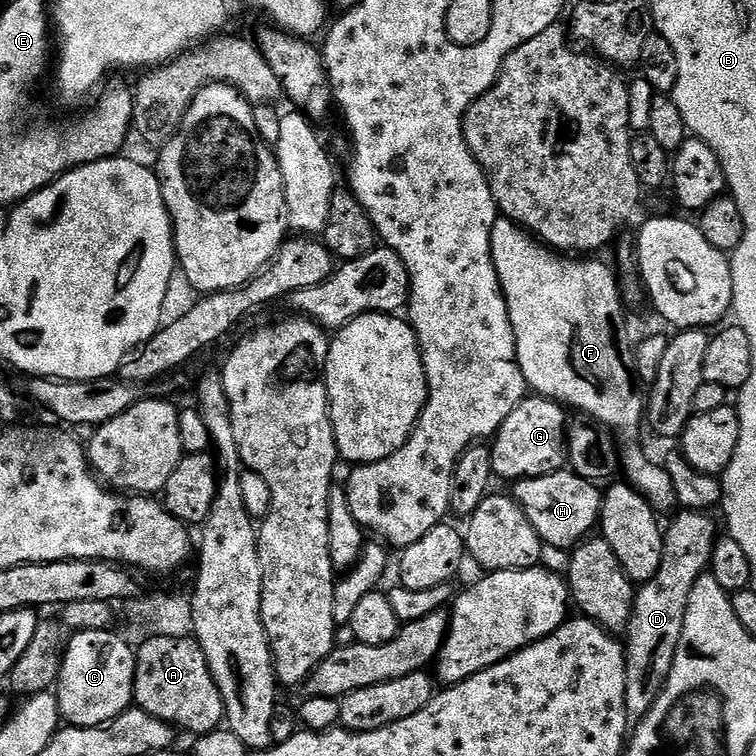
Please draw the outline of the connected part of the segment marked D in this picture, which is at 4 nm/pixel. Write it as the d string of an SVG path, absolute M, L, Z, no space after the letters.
M677 511L663 529L664 549L658 574L636 588L636 601L626 629L628 640L624 644L626 710L629 717L639 718L652 709L670 674L670 666L674 666L690 590L694 590L696 579L709 571L712 551L718 539L716 524L710 516L707 511Z

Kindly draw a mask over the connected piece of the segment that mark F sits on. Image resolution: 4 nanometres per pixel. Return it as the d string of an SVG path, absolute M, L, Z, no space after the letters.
M497 218L494 222L490 250L510 314L510 326L514 330L516 361L529 389L547 400L585 412L588 415L585 417L605 429L613 428L615 439L620 443L618 451L623 479L648 498L648 504L656 513L671 513L678 503L670 474L664 466L656 465L636 441L640 436L640 424L642 428L646 420L646 396L640 393L642 384L636 374L634 339L628 333L628 316L624 313L626 301L621 281L616 281L617 273L612 273L602 261L596 260L600 258L573 258L561 254L507 218Z

